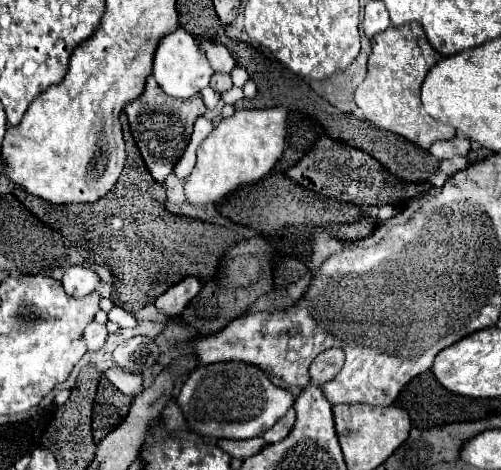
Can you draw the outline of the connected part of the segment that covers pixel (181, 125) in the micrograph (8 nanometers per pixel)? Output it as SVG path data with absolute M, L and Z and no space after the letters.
M148 76L144 94L138 100L126 104L124 112L128 116L132 136L136 140L136 146L142 154L142 160L150 176L156 182L164 182L166 176L174 170L176 162L182 158L184 148L188 146L190 134L192 134L192 126L196 118L206 112L206 106L200 96L194 96L190 100L178 100L178 98L166 96L166 92L156 84L154 76Z

